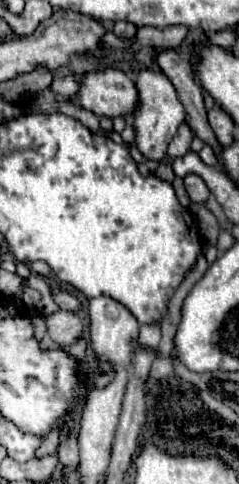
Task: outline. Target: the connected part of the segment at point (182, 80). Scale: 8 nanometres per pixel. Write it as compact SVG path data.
M167 49L167 51L159 53L157 63L159 63L161 71L173 83L173 87L175 87L175 91L177 91L177 95L185 107L185 111L189 115L189 127L205 145L209 145L215 151L215 157L219 159L223 147L217 143L213 129L207 123L207 111L203 107L201 87L195 81L191 61L183 55L179 55L175 49Z

